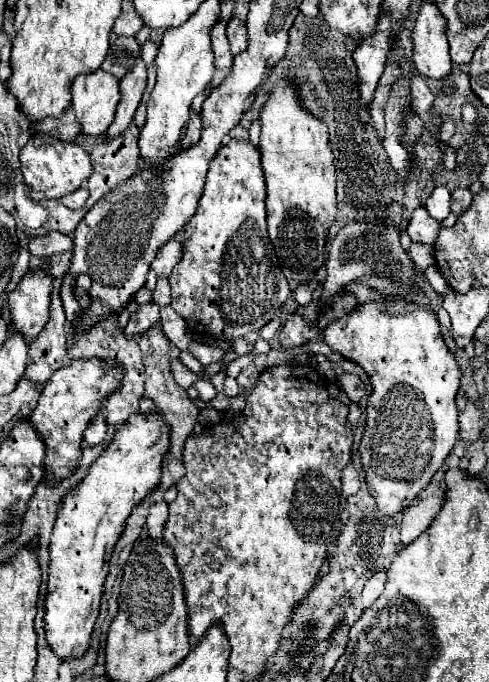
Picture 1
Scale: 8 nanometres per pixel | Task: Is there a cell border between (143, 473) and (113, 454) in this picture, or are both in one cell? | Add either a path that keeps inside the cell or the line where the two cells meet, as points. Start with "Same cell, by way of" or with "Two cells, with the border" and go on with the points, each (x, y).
Same cell, by way of (143, 474), (128, 478)

